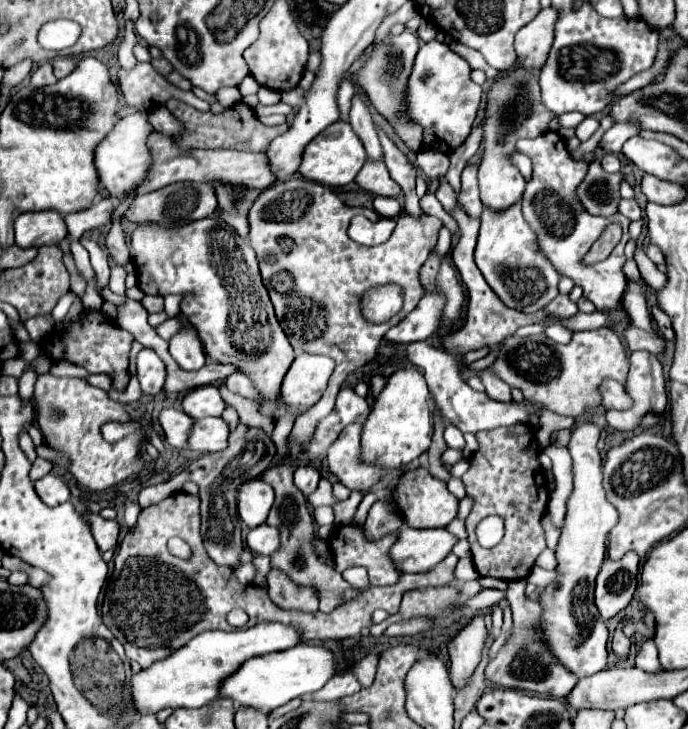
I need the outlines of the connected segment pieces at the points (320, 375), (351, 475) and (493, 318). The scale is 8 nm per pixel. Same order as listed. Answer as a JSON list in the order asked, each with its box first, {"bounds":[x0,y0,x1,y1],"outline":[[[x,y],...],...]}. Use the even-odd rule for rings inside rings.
[{"bounds":[282,353,334,419],"outline":[[[302,353],[294,359],[282,383],[282,399],[288,407],[288,417],[296,419],[308,411],[326,391],[328,379],[334,371],[334,361],[324,355]]]},{"bounds":[328,425,384,491],"outline":[[[348,425],[334,445],[328,447],[328,467],[340,479],[342,485],[354,491],[354,487],[372,487],[382,475],[384,469],[372,465],[358,465],[360,455],[360,431],[362,425]]]},{"bounds":[442,203,548,355],"outline":[[[456,203],[456,207],[450,211],[450,215],[456,219],[458,227],[460,227],[460,241],[458,245],[452,249],[452,259],[454,259],[454,265],[468,289],[468,313],[466,313],[466,321],[460,329],[448,333],[442,337],[442,345],[444,349],[448,349],[450,353],[454,355],[462,355],[470,349],[478,349],[482,345],[496,345],[500,341],[504,341],[508,335],[512,335],[518,327],[522,325],[530,325],[530,323],[540,323],[540,325],[546,325],[548,319],[542,311],[538,313],[532,313],[532,315],[526,315],[526,313],[520,313],[516,309],[510,309],[506,307],[498,295],[490,289],[490,285],[484,281],[482,273],[478,271],[476,263],[474,263],[474,247],[476,247],[476,237],[478,237],[478,227],[480,227],[480,219],[474,219],[470,215],[466,215],[466,211],[462,209],[460,203]]]}]

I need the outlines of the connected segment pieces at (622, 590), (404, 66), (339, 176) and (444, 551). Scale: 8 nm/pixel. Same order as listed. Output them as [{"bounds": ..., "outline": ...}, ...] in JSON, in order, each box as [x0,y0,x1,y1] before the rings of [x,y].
[{"bounds":[596,551,638,621],"outline":[[[630,551],[622,559],[604,559],[604,565],[596,577],[596,607],[604,621],[620,613],[636,591],[638,575],[638,553]]]},{"bounds":[352,29,422,153],"outline":[[[404,29],[400,35],[388,33],[384,39],[374,43],[374,51],[368,55],[364,65],[352,75],[354,83],[368,95],[370,103],[378,109],[380,115],[386,117],[386,121],[394,127],[398,137],[414,153],[418,153],[422,149],[422,147],[418,147],[418,143],[422,143],[422,127],[418,127],[418,123],[410,123],[410,119],[406,119],[406,79],[410,77],[410,71],[414,67],[418,45],[420,45],[418,37],[414,33],[410,33],[408,29]]]},{"bounds":[298,123,366,187],"outline":[[[332,123],[326,127],[320,135],[316,135],[302,153],[302,163],[298,167],[298,173],[304,179],[328,185],[328,187],[342,187],[354,181],[360,167],[366,163],[366,151],[360,143],[360,139],[354,135],[350,123]]]},{"bounds":[390,527,458,573],"outline":[[[402,527],[394,547],[390,547],[390,559],[400,573],[404,569],[418,569],[418,573],[430,571],[438,565],[454,547],[458,539],[446,529],[412,529]]]}]

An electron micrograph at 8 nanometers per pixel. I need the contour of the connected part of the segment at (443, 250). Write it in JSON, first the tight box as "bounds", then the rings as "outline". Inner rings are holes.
{"bounds":[434,227,450,255],"outline":[[[446,227],[440,229],[440,235],[438,235],[438,243],[434,247],[434,251],[438,251],[438,255],[446,255],[450,249],[450,231]]]}

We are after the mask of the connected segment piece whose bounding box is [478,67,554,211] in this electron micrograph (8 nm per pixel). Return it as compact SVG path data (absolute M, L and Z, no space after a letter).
M520 67L508 71L492 85L488 93L486 111L488 111L488 119L484 125L484 155L478 171L480 199L484 207L490 207L494 211L504 211L506 207L512 207L512 203L518 203L522 199L526 187L526 179L508 161L508 155L516 151L514 143L522 137L542 135L548 129L548 123L554 117L554 113L542 107L540 103L538 75L530 75Z

